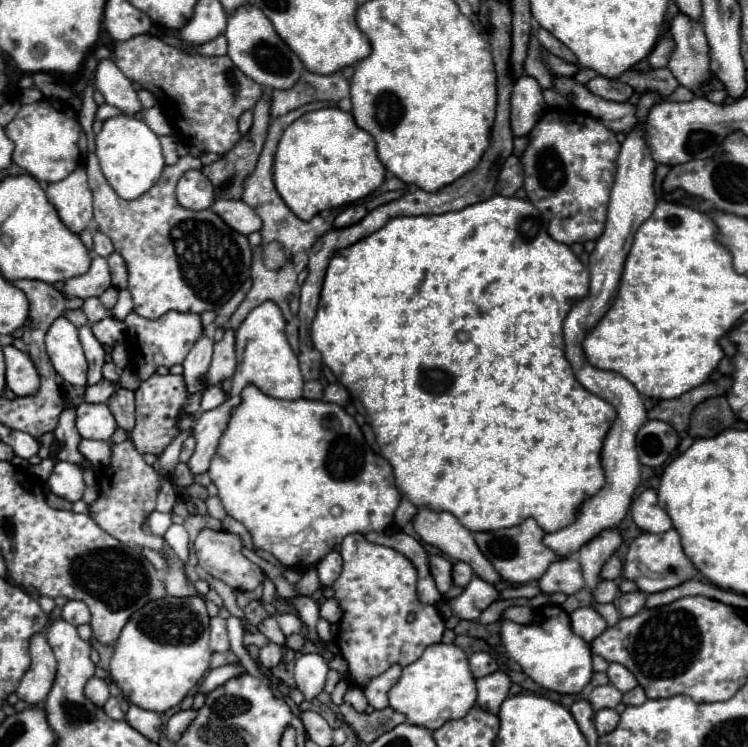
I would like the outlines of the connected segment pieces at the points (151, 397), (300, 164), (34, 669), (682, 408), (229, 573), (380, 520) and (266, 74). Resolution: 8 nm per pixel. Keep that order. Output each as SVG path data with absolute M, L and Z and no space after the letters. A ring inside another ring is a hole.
M152 375L150 379L142 381L136 391L136 427L130 433L134 447L138 453L154 453L162 455L162 451L172 443L172 439L178 435L176 419L178 415L186 411L196 415L200 411L200 393L186 395L184 393L184 379L182 375Z
M338 107L310 111L296 119L284 131L273 164L273 181L280 197L304 221L324 209L336 209L366 197L382 185L384 173L374 137L354 123L352 113Z
M42 633L30 637L30 657L30 669L20 679L16 695L26 703L36 705L46 699L56 677L56 657Z
M722 377L718 381L708 381L702 383L700 387L694 387L690 391L686 391L684 395L676 397L676 399L662 399L656 403L656 407L648 413L648 419L660 419L670 423L676 431L686 431L688 423L690 423L690 413L692 409L702 403L708 397L714 395L724 395L732 385L730 377Z
M202 529L194 541L194 551L198 555L198 565L204 567L212 577L224 581L226 585L230 585L232 589L238 591L254 591L258 585L262 585L264 581L264 573L258 565L254 565L252 561L248 561L242 555L242 541L238 535L234 533L226 533L226 531L212 531L212 529Z
M252 383L242 389L240 403L230 413L230 423L226 425L226 431L222 433L222 439L218 443L218 451L212 457L208 475L218 489L218 497L226 509L226 513L230 517L234 517L236 521L240 521L248 529L248 533L252 535L254 547L270 551L286 567L306 567L306 565L320 561L326 553L330 553L334 547L338 547L338 543L350 533L364 533L366 535L370 531L384 531L390 523L394 523L394 511L400 503L400 493L394 485L394 475L392 475L390 463L368 447L354 417L350 417L340 405L324 403L324 401L310 401L310 399L294 399L294 401L274 399L274 397L258 391L258 387L254 387Z
M242 5L234 13L230 13L224 35L228 39L228 57L232 59L232 63L244 75L248 75L264 87L290 89L304 71L298 55L294 55L286 47L286 43L276 35L270 19L262 15L262 11L256 5Z

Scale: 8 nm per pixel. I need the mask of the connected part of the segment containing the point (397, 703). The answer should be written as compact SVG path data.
M436 643L426 647L420 659L402 669L400 679L388 691L390 707L406 715L410 725L430 731L442 727L450 719L462 719L476 701L476 679L470 673L466 653L454 643Z

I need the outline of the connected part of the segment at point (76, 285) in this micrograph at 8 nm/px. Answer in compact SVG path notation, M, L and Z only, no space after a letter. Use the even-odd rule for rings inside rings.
M94 257L90 269L80 275L80 277L72 277L64 283L62 293L66 297L80 297L80 299L88 299L88 297L100 297L108 287L110 287L110 271L108 271L108 261L104 257Z

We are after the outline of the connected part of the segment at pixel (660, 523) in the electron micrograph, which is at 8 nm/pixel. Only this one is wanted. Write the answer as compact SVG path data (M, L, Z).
M646 489L638 495L638 499L630 507L632 519L640 531L646 533L666 533L672 529L672 521L666 515L666 511L656 501L656 491Z

